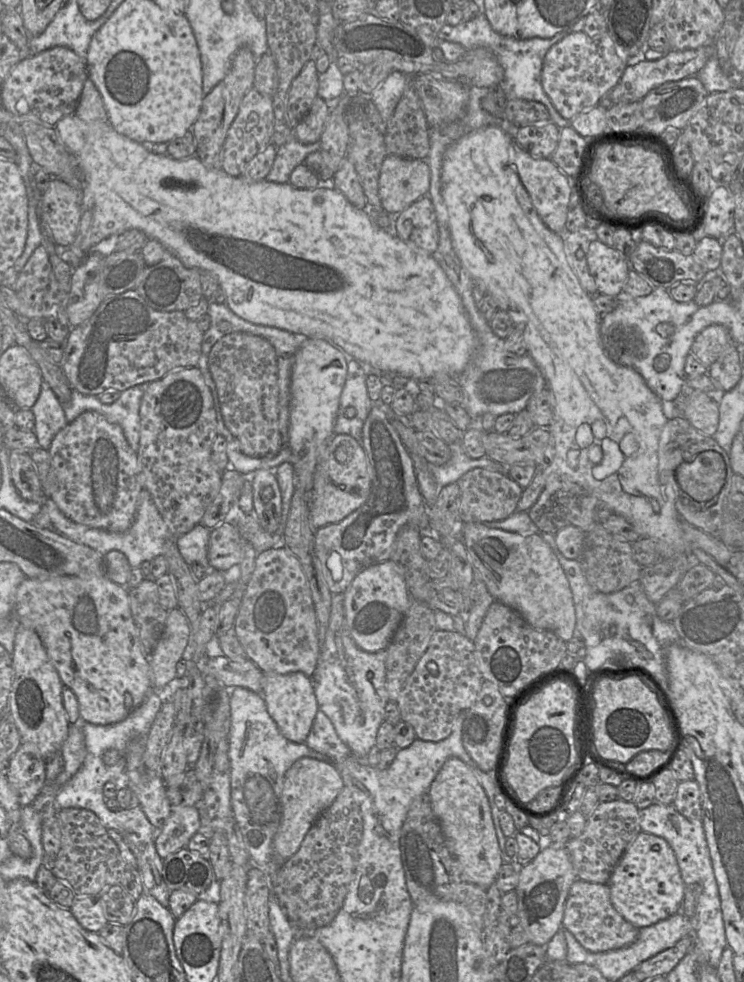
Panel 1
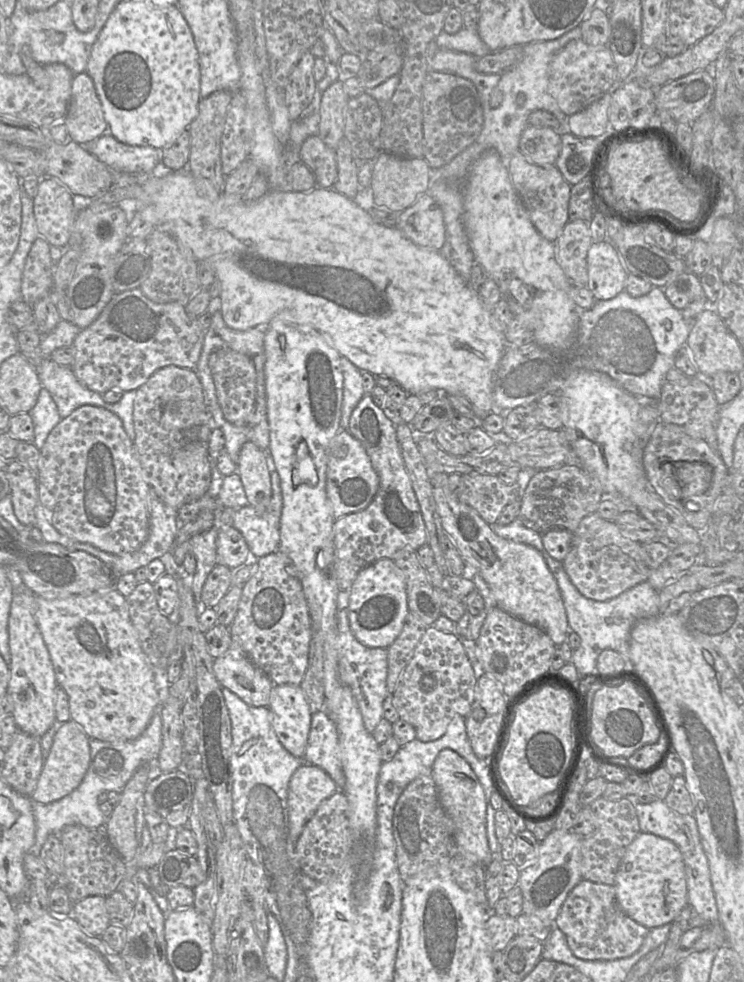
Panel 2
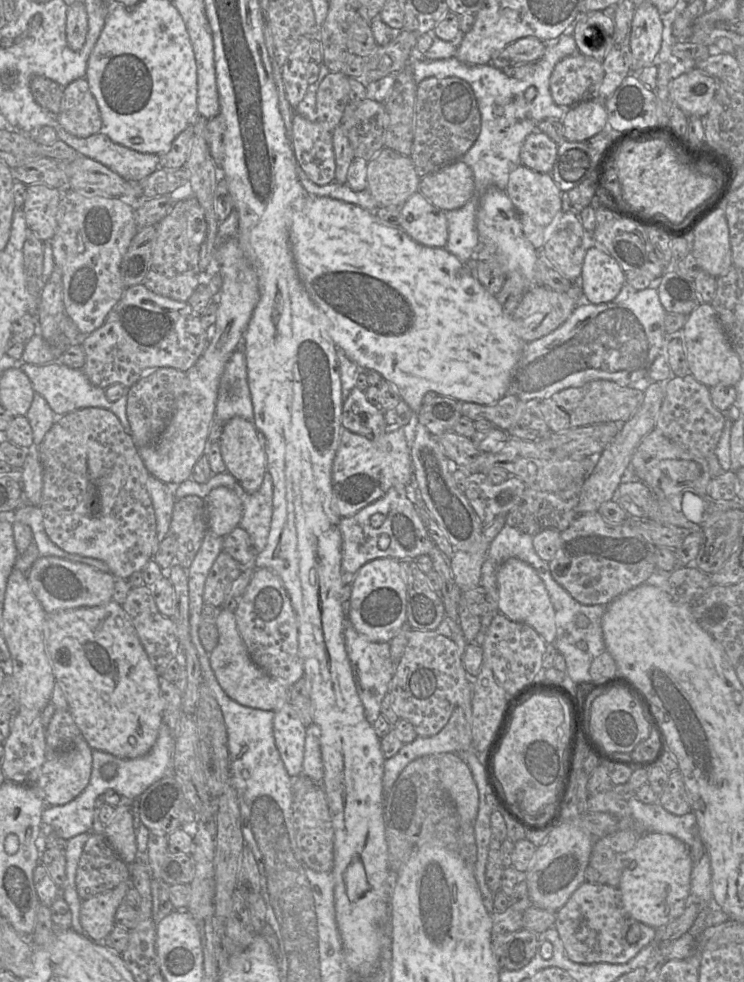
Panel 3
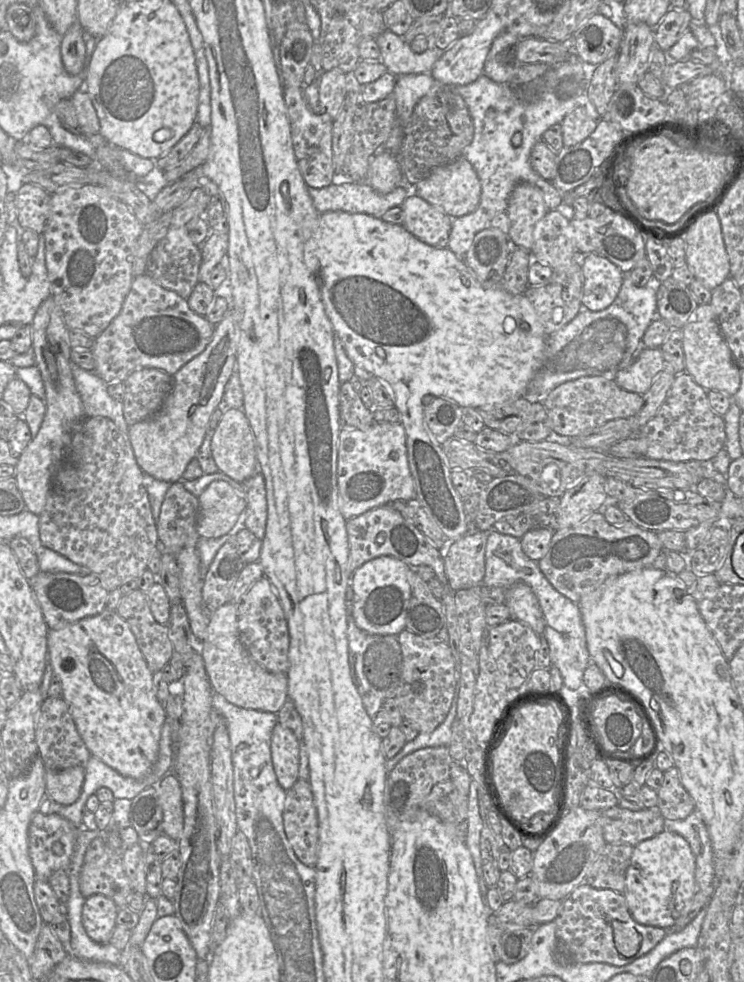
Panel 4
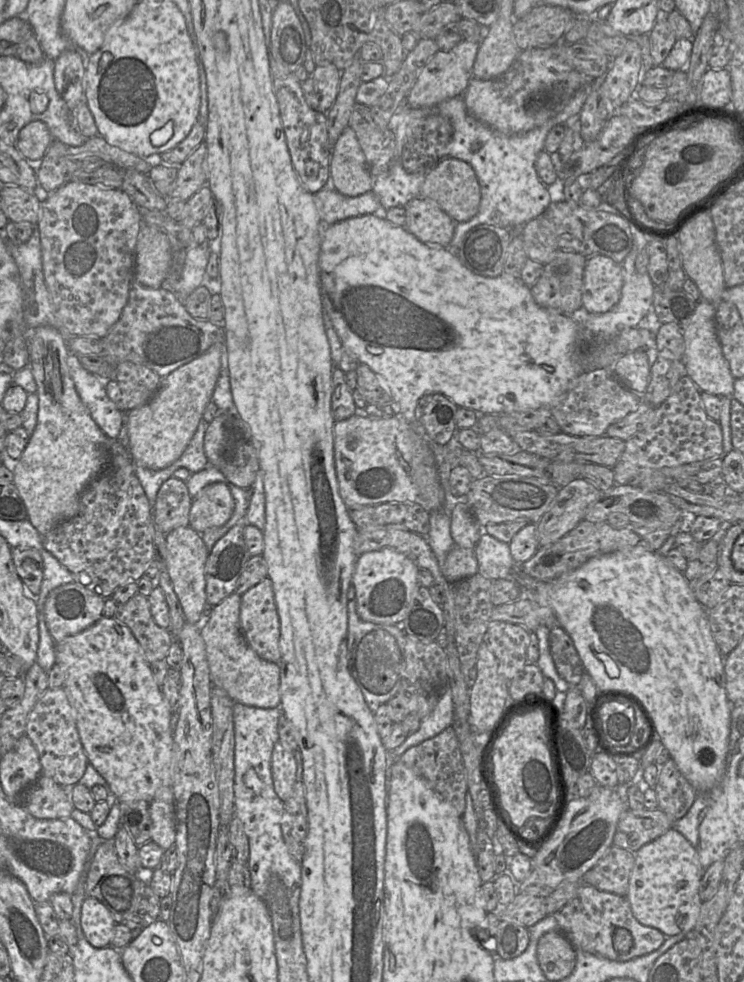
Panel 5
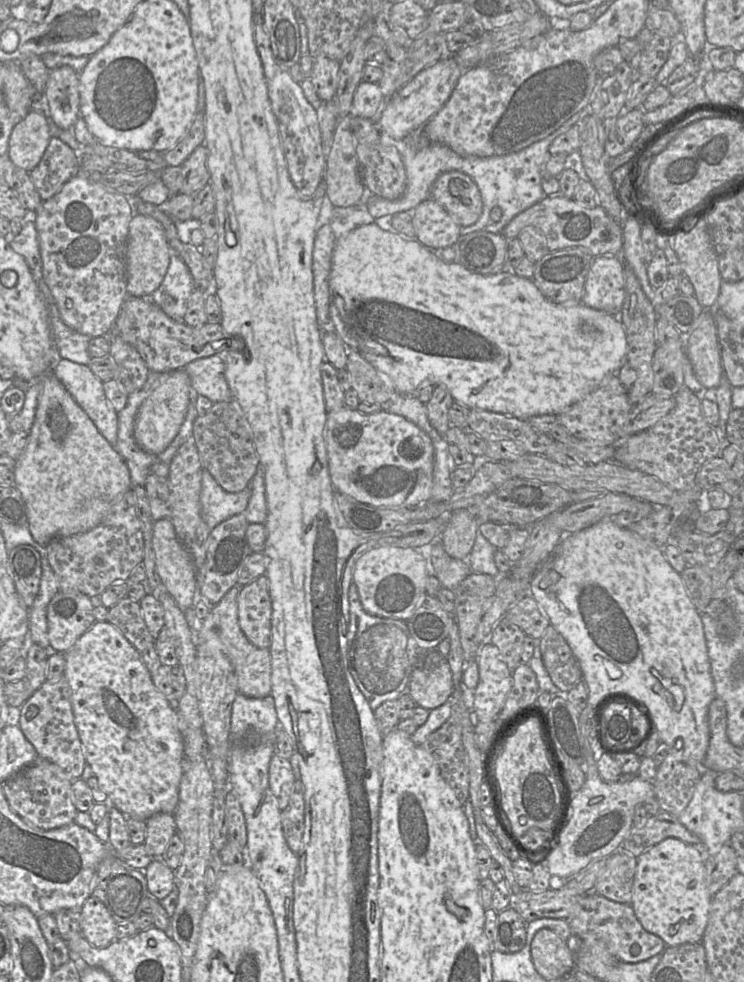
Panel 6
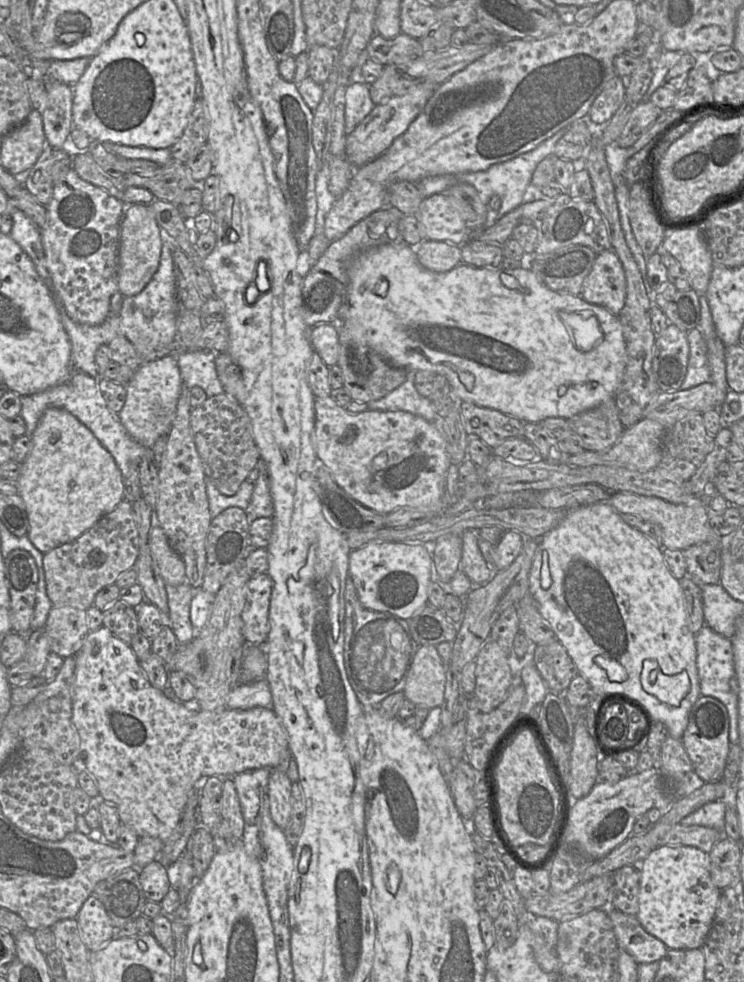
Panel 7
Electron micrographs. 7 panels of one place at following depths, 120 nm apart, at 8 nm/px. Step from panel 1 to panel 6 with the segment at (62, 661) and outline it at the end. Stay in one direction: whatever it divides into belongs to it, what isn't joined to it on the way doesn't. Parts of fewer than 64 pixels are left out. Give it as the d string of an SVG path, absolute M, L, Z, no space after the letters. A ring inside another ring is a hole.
M105 621L95 622L77 640L76 644L64 653L64 657L66 659L64 676L70 685L74 722L83 745L86 763L90 765L94 777L97 778L101 789L107 794L111 804L125 816L141 820L147 820L156 813L174 814L179 801L179 787L183 772L183 740L179 729L179 720L176 711L170 706L165 695L155 687L140 653L114 625Z

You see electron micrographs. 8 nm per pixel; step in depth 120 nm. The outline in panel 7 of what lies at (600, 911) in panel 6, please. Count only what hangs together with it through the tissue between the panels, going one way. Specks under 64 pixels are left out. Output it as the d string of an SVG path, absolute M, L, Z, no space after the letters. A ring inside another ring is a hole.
M607 908L619 949L626 951L637 964L659 961L667 952L665 944L642 927L637 916Z

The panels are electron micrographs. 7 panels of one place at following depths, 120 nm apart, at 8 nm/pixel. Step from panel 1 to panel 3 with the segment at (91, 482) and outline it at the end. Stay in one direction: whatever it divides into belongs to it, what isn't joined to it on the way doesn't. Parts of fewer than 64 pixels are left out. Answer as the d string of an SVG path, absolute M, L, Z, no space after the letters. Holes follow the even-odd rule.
M98 407L78 409L58 417L38 447L43 471L39 508L47 536L68 553L105 562L115 578L128 579L134 572L142 571L160 542L155 512L146 487L150 473L138 449L117 416Z

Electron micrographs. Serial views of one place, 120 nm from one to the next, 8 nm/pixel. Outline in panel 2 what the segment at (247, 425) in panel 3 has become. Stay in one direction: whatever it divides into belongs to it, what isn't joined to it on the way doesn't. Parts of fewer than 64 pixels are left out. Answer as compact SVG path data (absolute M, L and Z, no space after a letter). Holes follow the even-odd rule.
M245 442L237 461L237 473L249 501L257 511L266 511L271 502L272 466L270 455L253 442Z

